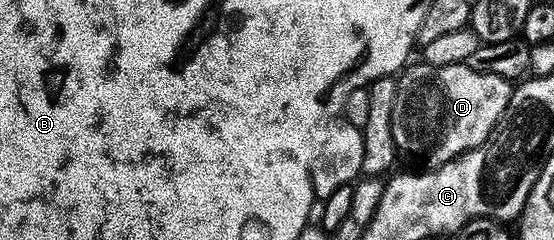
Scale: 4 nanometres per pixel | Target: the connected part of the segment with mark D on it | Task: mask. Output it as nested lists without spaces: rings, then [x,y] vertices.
[[[423,63],[409,64],[399,74],[392,108],[399,160],[413,170],[427,171],[479,150],[506,111],[513,88],[513,82],[498,75],[482,75],[482,71],[474,71],[466,63],[441,69]]]

